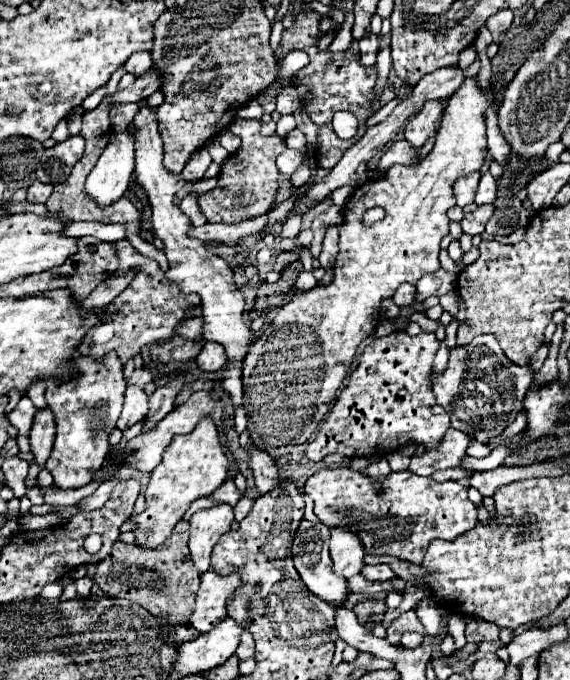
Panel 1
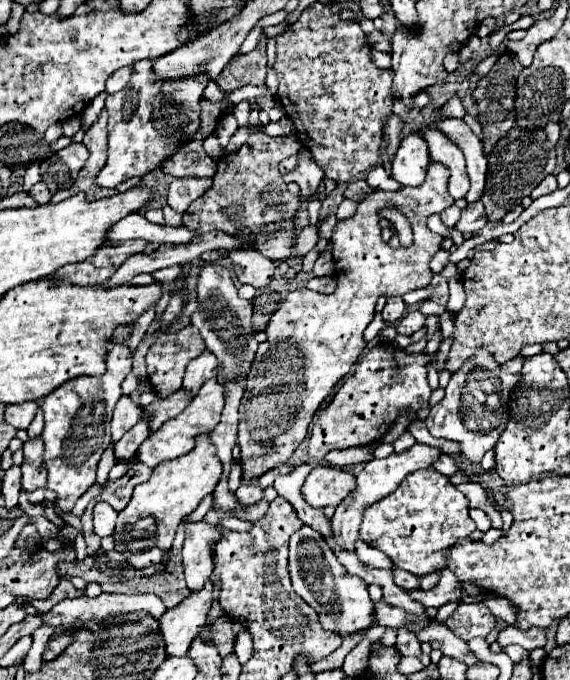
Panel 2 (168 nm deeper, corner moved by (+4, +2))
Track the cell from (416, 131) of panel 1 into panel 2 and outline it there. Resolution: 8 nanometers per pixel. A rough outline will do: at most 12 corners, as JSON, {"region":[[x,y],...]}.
{"region":[[409,133],[395,155],[393,179],[421,185],[431,159],[419,133]]}

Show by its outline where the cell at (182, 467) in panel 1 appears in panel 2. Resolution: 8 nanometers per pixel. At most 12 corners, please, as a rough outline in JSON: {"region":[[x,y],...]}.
{"region":[[209,435],[159,463],[117,517],[115,549],[161,563],[221,479]]}

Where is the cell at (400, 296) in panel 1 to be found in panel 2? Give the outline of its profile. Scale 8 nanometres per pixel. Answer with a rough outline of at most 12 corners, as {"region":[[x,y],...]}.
{"region":[[389,297],[381,317],[395,323],[405,315],[401,297]]}

